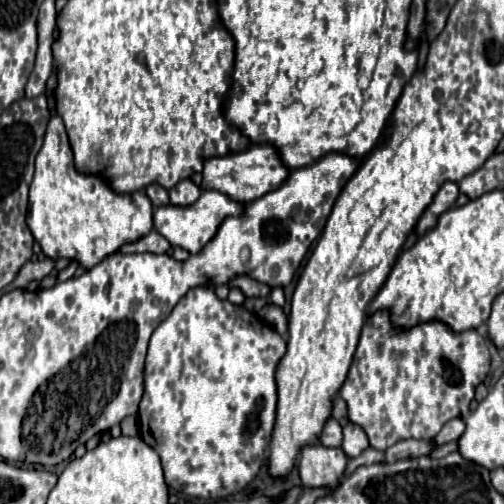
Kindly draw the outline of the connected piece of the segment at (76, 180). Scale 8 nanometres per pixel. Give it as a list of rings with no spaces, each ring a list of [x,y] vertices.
[[[54,68],[46,84],[50,122],[44,134],[44,144],[36,156],[36,172],[30,184],[26,224],[48,258],[72,258],[82,266],[92,268],[106,256],[114,254],[122,244],[134,242],[152,230],[152,204],[144,190],[118,194],[102,176],[78,172],[64,122],[56,112],[56,76],[58,68]]]

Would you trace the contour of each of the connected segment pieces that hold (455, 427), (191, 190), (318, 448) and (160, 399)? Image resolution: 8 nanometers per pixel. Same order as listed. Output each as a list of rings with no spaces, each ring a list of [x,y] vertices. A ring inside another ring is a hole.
[[[452,418],[452,420],[448,420],[446,424],[444,424],[444,428],[438,432],[438,436],[434,438],[434,442],[438,444],[438,446],[442,446],[442,444],[446,444],[446,442],[452,442],[452,440],[458,440],[462,434],[464,434],[464,430],[466,430],[466,422],[462,420],[462,418]]]
[[[182,180],[170,190],[170,204],[174,206],[190,206],[198,200],[200,188],[192,180]]]
[[[322,444],[304,446],[300,452],[300,480],[304,486],[334,488],[346,468],[348,456],[342,448],[326,448]]]
[[[206,286],[192,288],[174,306],[170,316],[154,330],[154,336],[150,338],[150,348],[148,348],[148,356],[146,356],[146,388],[144,388],[144,396],[140,402],[140,412],[138,412],[140,436],[142,436],[142,440],[146,440],[146,444],[150,444],[160,454],[168,486],[172,486],[188,496],[196,496],[196,498],[204,498],[204,500],[224,500],[248,486],[248,482],[258,474],[258,470],[266,458],[266,448],[272,438],[274,416],[276,416],[276,368],[284,354],[286,354],[286,342],[274,328],[260,322],[258,316],[250,314],[244,306],[234,306],[228,300],[218,300],[212,288],[206,288]]]

